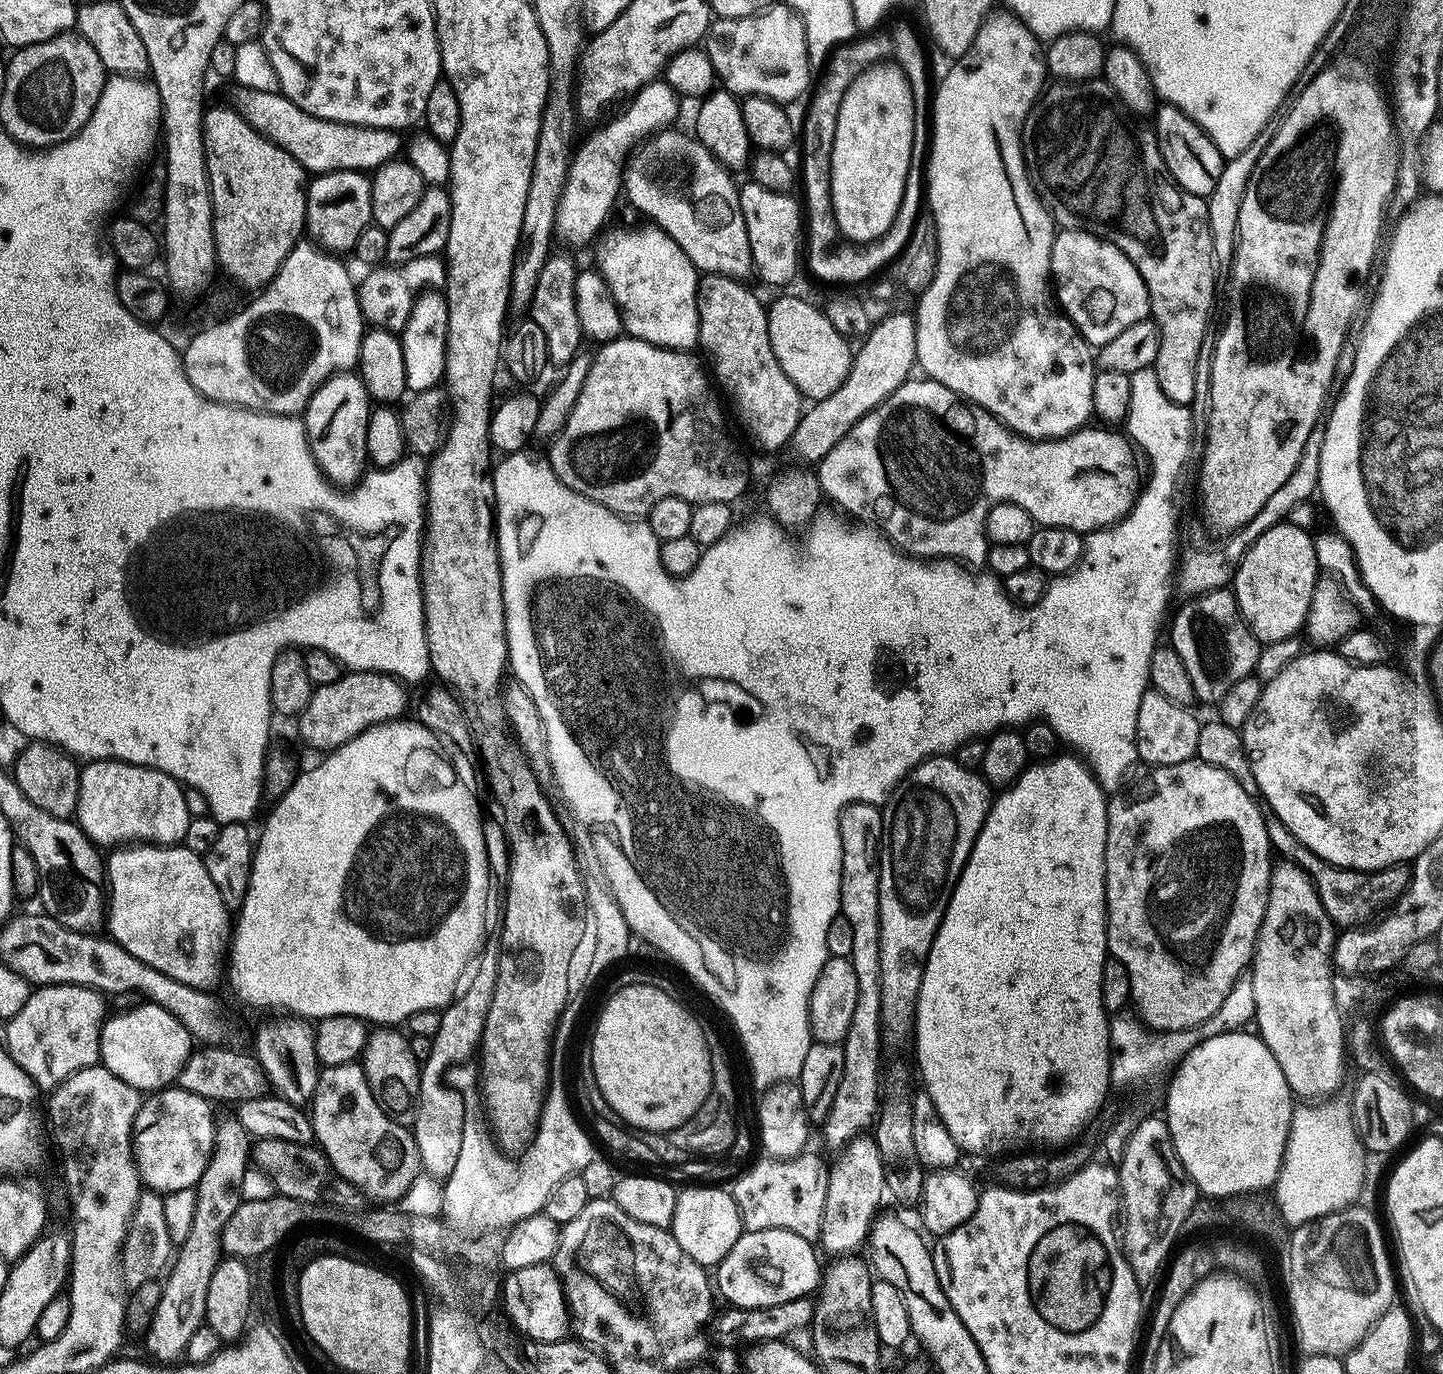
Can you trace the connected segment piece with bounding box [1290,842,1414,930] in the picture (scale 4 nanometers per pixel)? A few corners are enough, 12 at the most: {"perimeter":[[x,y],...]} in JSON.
{"perimeter":[[1304,844],[1293,864],[1311,876],[1337,929],[1363,929],[1399,901],[1413,873],[1326,866]]}

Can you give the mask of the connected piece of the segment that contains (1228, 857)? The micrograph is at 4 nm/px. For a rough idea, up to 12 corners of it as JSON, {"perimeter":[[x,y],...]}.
{"perimeter":[[1219,763],[1108,806],[1108,951],[1162,1032],[1251,965],[1274,860]]}

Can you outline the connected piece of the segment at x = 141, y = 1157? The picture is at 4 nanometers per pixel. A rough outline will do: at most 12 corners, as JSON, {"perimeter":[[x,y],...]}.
{"perimeter":[[153,1091],[130,1153],[153,1193],[195,1189],[212,1151],[207,1099]]}

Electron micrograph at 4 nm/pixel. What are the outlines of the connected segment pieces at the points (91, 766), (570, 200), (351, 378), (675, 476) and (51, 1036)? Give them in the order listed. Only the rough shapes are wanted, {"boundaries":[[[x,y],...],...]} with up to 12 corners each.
{"boundaries":[[[93,760],[74,816],[97,846],[179,845],[180,781]],[[622,114],[591,133],[569,166],[557,238],[591,245],[605,227],[626,170],[620,156],[648,116]],[[335,374],[302,413],[316,465],[359,485],[370,397]],[[688,350],[591,357],[559,480],[625,518],[739,501],[740,452]],[[103,993],[32,994],[33,1079],[99,1063]]]}

